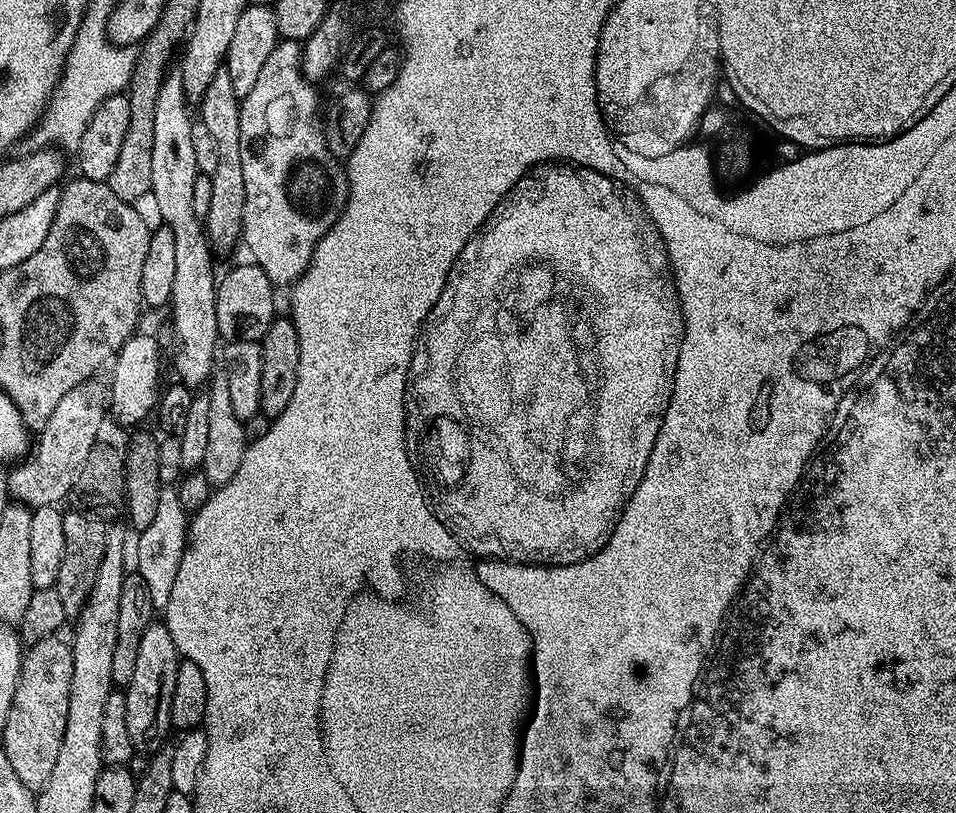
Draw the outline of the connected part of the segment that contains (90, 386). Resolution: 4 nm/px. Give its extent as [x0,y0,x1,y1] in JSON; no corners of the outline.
[8,378,106,508]

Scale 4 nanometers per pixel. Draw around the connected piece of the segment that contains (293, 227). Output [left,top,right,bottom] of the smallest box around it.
[240,40,348,286]

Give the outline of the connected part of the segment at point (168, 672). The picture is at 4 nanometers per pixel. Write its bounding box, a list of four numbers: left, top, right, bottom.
[124,622,181,754]

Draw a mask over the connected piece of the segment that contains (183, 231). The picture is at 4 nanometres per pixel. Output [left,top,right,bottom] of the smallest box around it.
[152,70,218,390]

